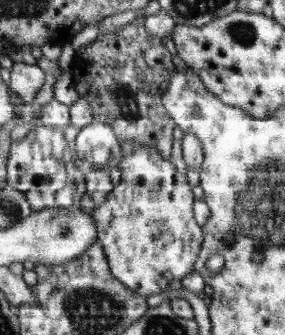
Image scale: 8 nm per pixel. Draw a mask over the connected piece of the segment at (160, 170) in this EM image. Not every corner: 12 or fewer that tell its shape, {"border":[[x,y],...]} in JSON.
{"border":[[104,122],[76,136],[120,170],[94,208],[112,274],[148,298],[196,272],[206,242],[188,174],[122,154]]}

